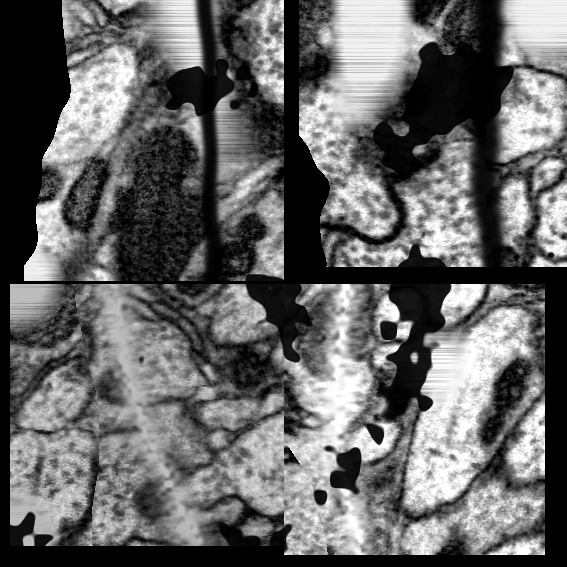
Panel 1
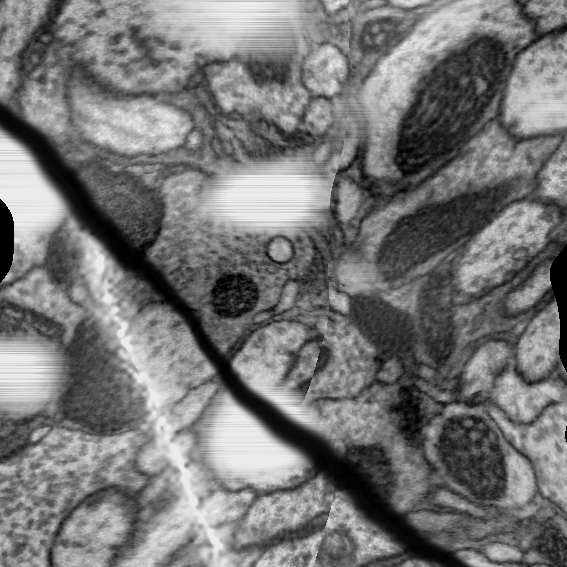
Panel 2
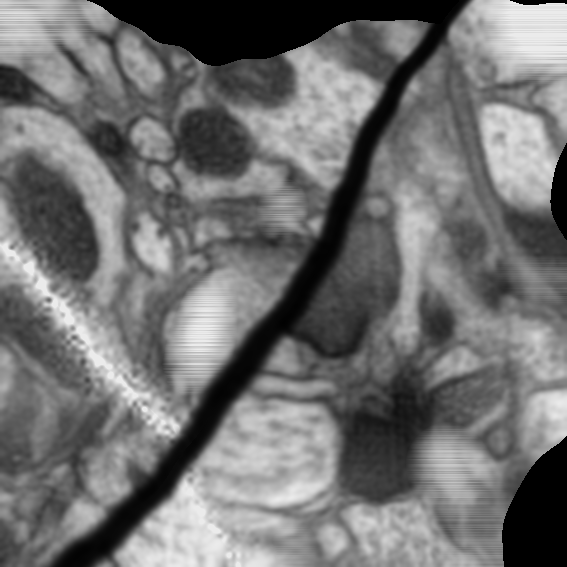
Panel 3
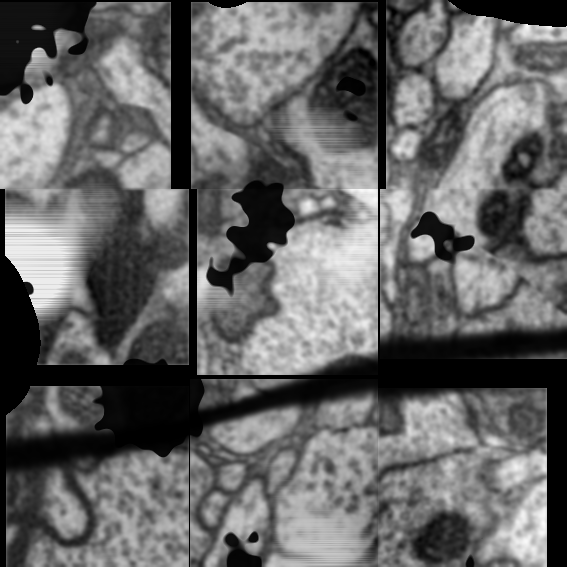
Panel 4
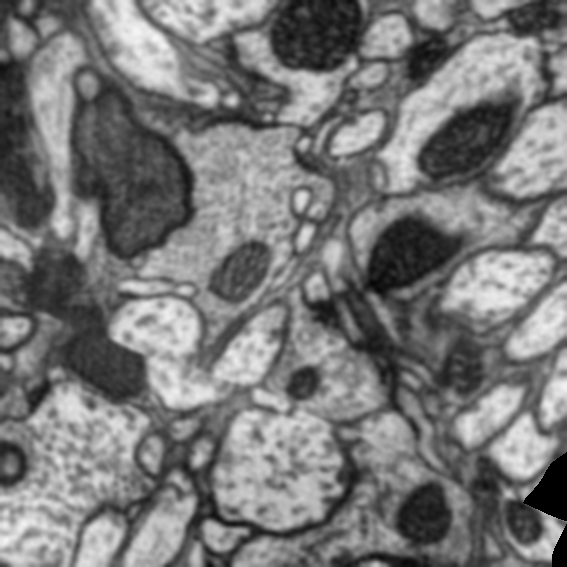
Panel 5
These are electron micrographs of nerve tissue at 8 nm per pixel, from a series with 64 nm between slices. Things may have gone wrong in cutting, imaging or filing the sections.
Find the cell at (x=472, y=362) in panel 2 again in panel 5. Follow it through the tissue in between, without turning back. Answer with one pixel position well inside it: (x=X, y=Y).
(x=495, y=411)

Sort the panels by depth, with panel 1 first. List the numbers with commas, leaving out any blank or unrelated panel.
1, 4, 5, 3, 2

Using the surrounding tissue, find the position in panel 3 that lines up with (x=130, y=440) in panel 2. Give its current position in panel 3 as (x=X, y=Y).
(x=356, y=514)

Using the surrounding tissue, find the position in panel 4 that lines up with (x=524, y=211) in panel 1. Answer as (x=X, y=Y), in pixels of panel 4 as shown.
(x=264, y=505)

